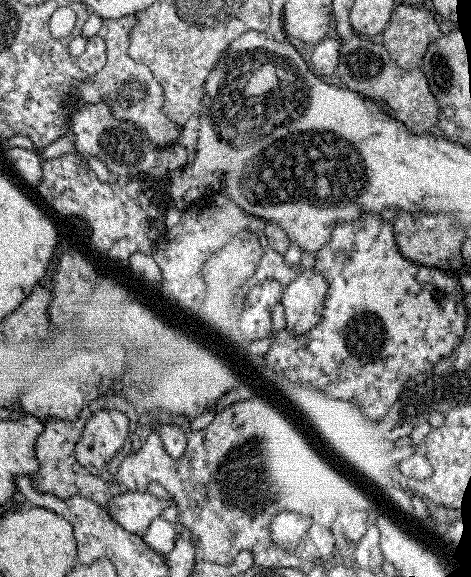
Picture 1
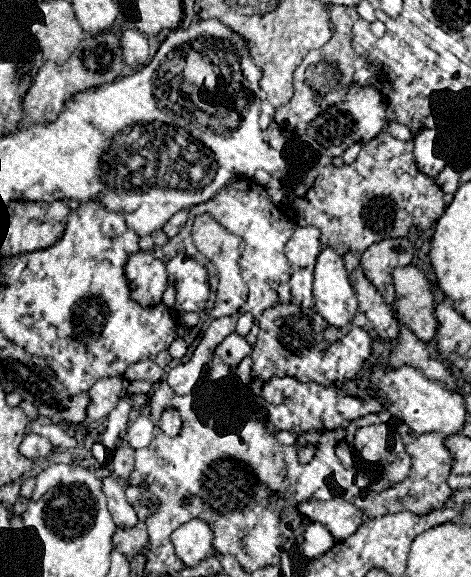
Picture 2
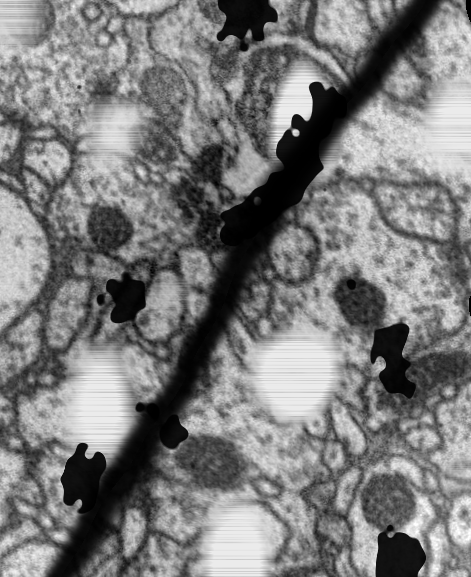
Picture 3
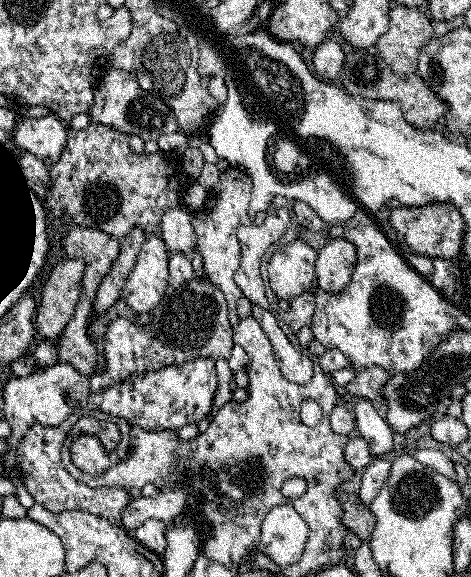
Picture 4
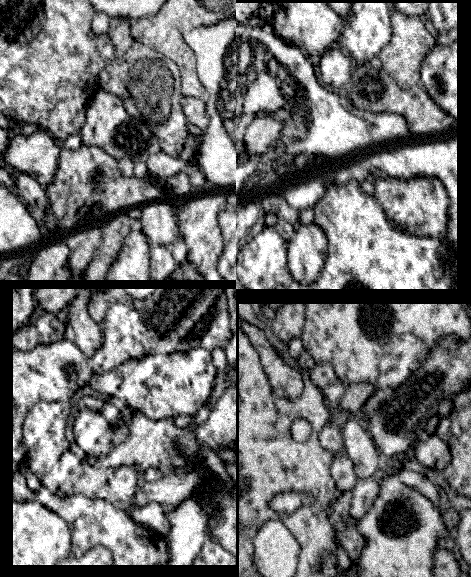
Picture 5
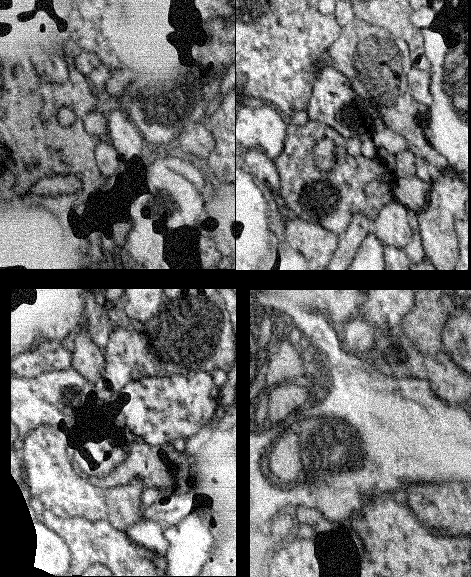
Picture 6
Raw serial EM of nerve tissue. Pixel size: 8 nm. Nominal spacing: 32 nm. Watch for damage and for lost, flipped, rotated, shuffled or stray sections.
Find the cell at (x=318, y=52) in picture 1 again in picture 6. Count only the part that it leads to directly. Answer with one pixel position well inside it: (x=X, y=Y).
(x=360, y=336)

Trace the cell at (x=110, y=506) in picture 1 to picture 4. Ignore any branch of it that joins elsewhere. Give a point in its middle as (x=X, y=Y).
(x=167, y=506)

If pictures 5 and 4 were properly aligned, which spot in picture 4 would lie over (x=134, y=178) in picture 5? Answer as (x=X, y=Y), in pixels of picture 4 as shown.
(x=145, y=158)

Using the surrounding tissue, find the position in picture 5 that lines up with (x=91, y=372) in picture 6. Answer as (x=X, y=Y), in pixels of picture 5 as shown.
(x=88, y=347)

